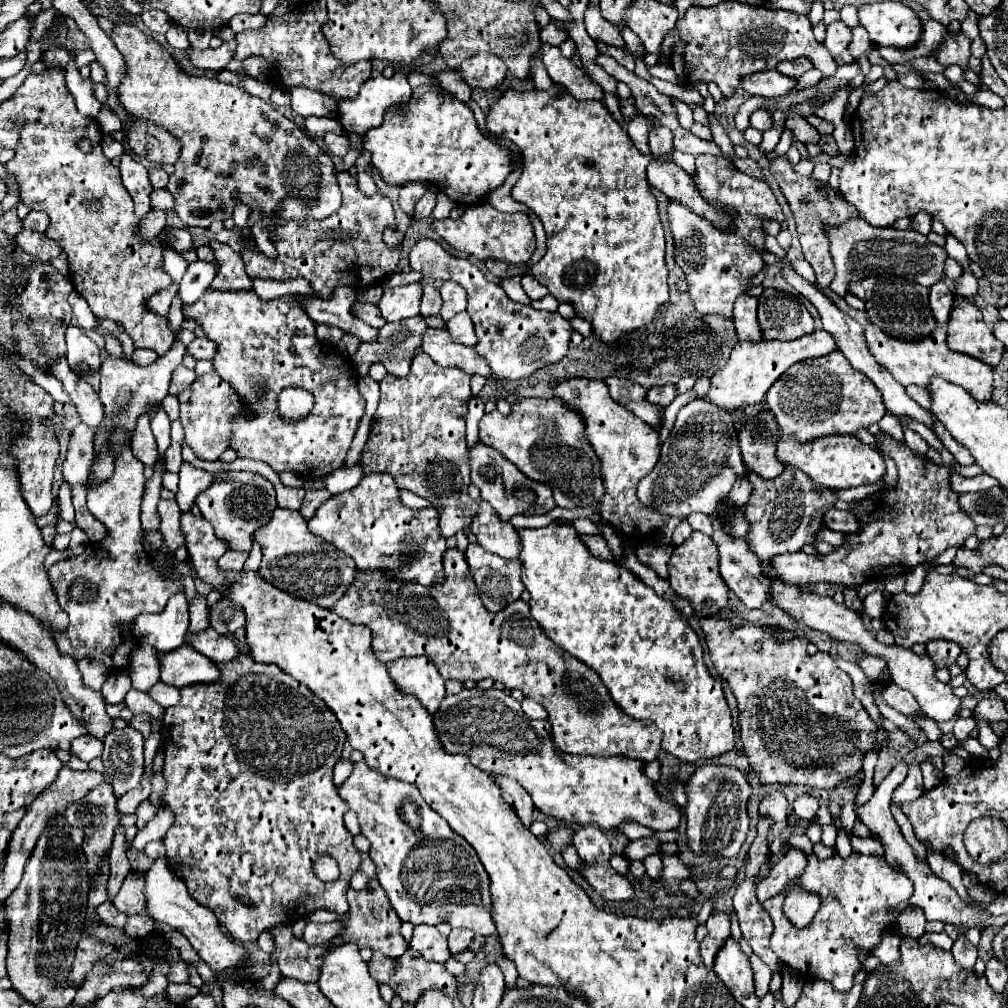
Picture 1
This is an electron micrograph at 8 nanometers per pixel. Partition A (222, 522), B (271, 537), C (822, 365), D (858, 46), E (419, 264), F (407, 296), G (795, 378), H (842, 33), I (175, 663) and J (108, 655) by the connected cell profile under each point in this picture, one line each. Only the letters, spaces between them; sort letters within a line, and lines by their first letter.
A
B
C G
D
E
F
H
I
J

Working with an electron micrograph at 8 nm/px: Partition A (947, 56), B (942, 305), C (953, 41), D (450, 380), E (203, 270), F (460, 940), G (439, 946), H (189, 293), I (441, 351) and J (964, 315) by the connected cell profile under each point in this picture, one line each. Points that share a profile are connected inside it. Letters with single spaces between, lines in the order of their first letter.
A C
B
D
E H
F
G
I
J

